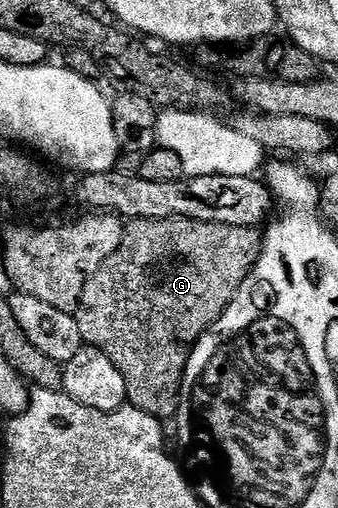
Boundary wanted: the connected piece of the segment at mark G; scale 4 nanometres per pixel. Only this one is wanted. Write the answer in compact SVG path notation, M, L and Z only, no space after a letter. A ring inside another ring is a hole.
M132 219L126 224L117 253L110 255L99 267L99 272L91 276L91 280L85 285L85 293L81 293L79 310L74 312L74 317L81 329L84 344L101 349L101 353L105 353L105 357L109 357L109 361L113 361L113 365L121 369L127 382L127 403L130 406L149 413L160 421L174 420L178 416L179 386L183 384L183 374L187 368L187 358L191 356L191 349L196 341L223 316L227 308L223 297L223 275L248 275L259 259L260 246L261 235L254 227L234 227L196 219Z

